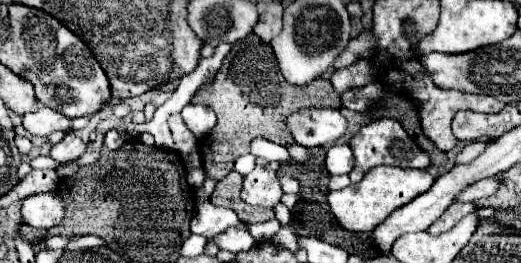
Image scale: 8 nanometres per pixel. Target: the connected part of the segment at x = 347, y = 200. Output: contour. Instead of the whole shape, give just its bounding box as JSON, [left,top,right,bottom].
[328,167,434,231]

